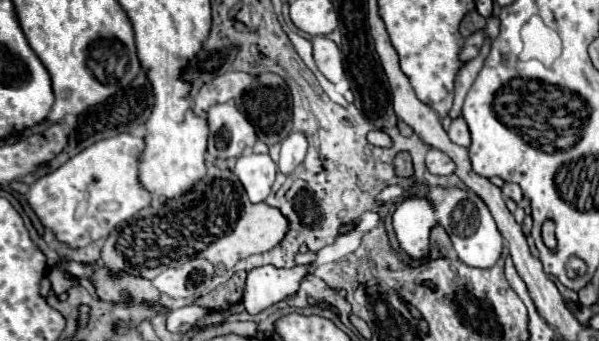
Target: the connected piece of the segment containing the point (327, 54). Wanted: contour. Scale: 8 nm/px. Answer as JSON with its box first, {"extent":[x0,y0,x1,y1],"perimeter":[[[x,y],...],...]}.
{"extent":[311,36,345,84],"perimeter":[[[313,36],[311,42],[313,42],[313,58],[321,74],[333,84],[339,82],[345,76],[345,70],[343,70],[343,56],[337,44],[327,36]]]}

